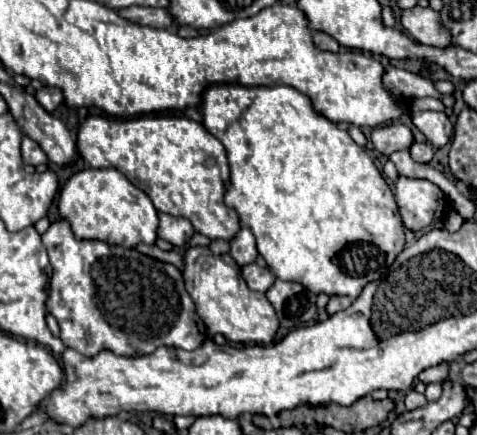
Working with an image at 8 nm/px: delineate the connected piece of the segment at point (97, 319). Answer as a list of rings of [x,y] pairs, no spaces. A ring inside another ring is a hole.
[[[67,220],[53,222],[43,234],[43,244],[49,252],[49,262],[53,268],[45,304],[47,310],[57,318],[61,328],[59,336],[67,348],[73,348],[87,358],[99,354],[101,350],[111,350],[113,354],[121,356],[143,356],[155,352],[159,346],[195,350],[207,340],[207,328],[197,316],[195,304],[185,290],[183,274],[173,264],[155,260],[151,256],[143,258],[143,254],[135,248],[127,250],[123,246],[113,246],[99,240],[77,240]]]

